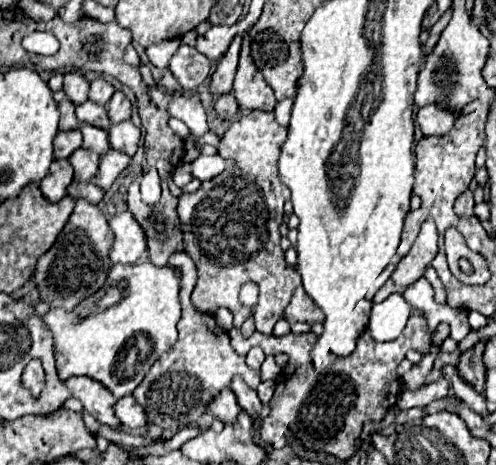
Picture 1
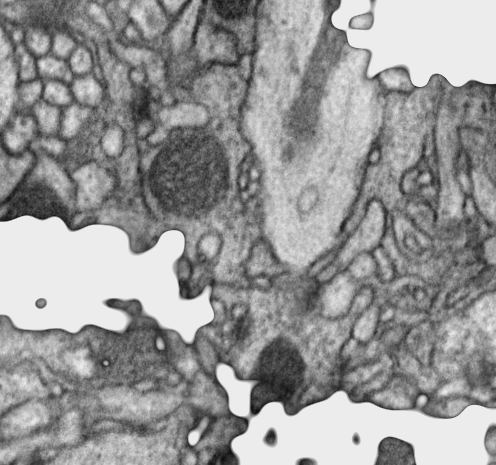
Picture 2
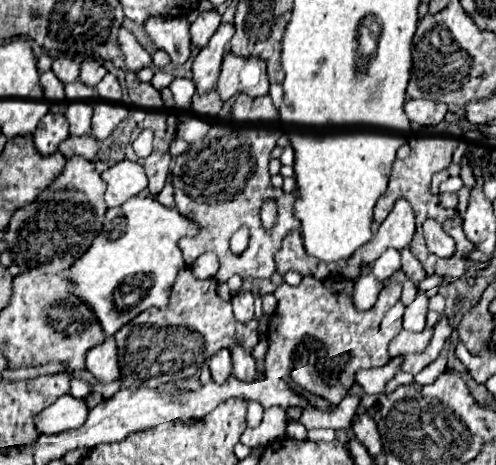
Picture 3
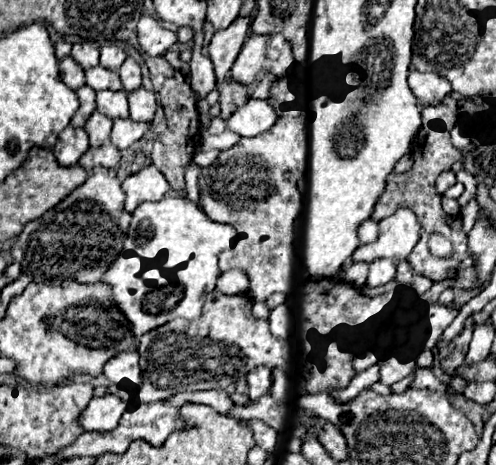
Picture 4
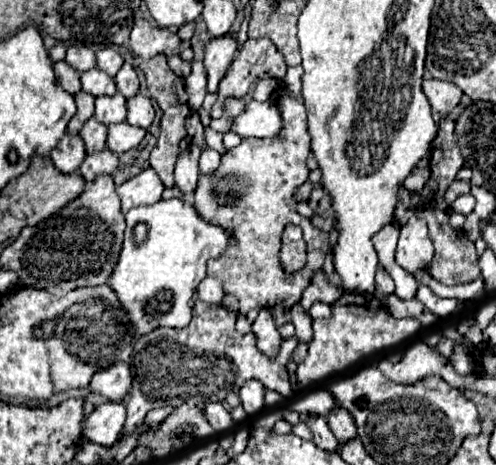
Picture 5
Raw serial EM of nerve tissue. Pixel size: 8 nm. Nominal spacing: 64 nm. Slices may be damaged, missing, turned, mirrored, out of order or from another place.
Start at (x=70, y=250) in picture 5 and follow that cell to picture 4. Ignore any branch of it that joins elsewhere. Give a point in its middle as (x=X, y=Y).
(x=76, y=242)

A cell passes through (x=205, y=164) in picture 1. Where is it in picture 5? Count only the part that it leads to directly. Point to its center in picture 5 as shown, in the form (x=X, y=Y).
(x=263, y=119)

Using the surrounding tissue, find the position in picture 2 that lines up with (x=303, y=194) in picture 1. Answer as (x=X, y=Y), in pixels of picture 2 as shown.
(x=262, y=148)

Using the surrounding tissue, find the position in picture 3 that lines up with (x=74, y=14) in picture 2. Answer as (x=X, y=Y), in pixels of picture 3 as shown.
(x=102, y=40)

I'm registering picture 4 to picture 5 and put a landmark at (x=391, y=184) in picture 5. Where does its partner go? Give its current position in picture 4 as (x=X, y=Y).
(x=374, y=171)

